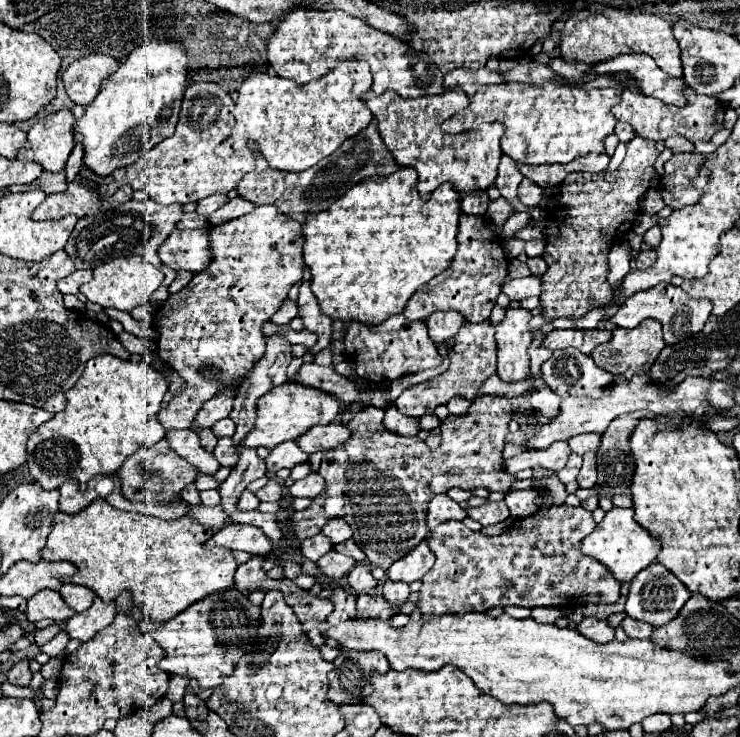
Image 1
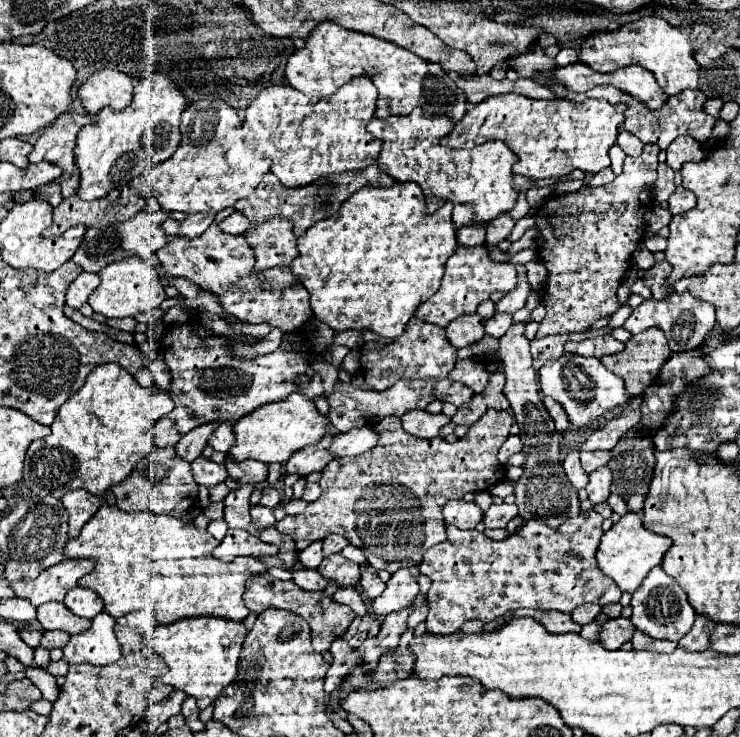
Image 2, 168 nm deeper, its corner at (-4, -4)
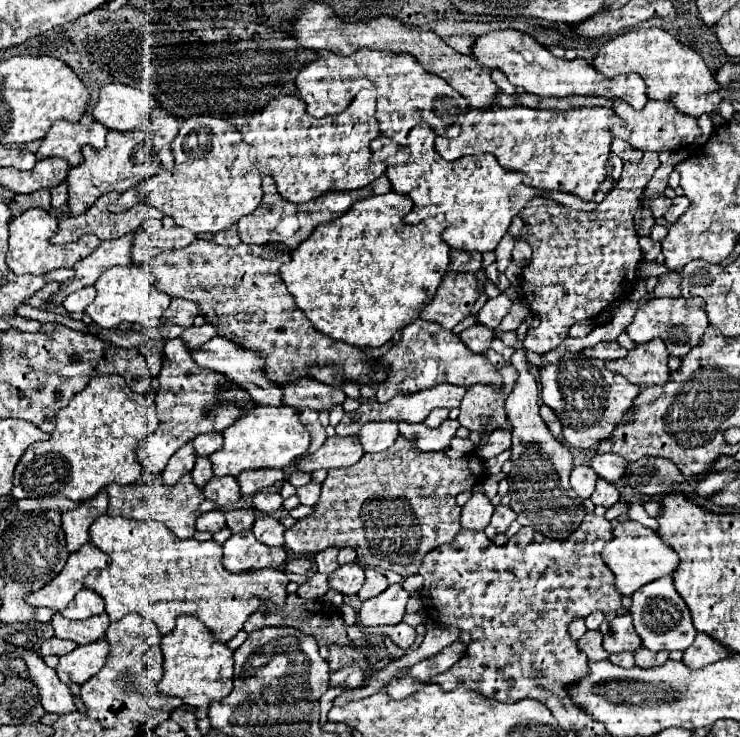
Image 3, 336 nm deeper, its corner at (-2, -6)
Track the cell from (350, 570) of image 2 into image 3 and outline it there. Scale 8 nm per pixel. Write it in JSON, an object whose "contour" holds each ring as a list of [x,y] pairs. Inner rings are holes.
{"contour":[[[343,564],[335,572],[329,574],[331,588],[335,588],[337,592],[347,594],[347,596],[357,594],[363,586],[363,580],[365,580],[365,574],[359,564]]]}

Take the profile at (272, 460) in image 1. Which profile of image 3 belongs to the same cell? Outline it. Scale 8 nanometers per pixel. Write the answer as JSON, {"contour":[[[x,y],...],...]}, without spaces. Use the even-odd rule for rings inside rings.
{"contour":[[[331,436],[325,440],[325,444],[309,454],[297,460],[295,468],[299,472],[315,472],[319,468],[341,468],[341,466],[351,466],[363,456],[363,448],[359,446],[359,440],[355,436]]]}

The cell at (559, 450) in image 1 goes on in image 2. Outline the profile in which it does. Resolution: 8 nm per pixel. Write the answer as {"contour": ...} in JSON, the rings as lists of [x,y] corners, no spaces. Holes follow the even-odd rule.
{"contour":[[[569,452],[567,458],[565,458],[565,462],[563,462],[563,468],[565,468],[565,474],[567,474],[569,482],[571,482],[577,490],[581,490],[581,488],[587,486],[589,476],[587,476],[587,474],[583,472],[583,468],[581,468],[579,452]]]}

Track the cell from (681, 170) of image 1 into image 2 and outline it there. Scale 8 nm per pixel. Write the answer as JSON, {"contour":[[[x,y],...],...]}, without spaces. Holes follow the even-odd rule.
{"contour":[[[677,188],[671,198],[669,198],[669,212],[675,216],[675,214],[683,214],[687,210],[691,210],[693,206],[697,204],[697,198],[691,190],[685,190],[685,188]]]}

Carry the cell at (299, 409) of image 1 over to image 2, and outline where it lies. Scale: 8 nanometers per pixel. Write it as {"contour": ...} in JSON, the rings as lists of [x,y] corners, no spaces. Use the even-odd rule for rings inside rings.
{"contour":[[[291,394],[287,400],[259,406],[259,410],[253,410],[251,414],[235,422],[233,424],[235,444],[229,448],[227,456],[235,462],[253,458],[265,464],[273,464],[273,462],[285,464],[289,456],[295,454],[297,450],[319,442],[319,438],[325,436],[327,424],[329,424],[327,418],[319,414],[319,410],[309,398],[305,398],[303,394]]]}

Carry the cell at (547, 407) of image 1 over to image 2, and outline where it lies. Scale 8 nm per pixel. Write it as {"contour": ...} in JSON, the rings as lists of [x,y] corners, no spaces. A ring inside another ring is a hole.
{"contour":[[[543,398],[543,404],[545,404],[545,408],[547,408],[547,412],[551,414],[551,418],[553,418],[553,422],[555,422],[555,428],[559,430],[559,432],[565,432],[567,428],[569,428],[569,418],[567,418],[567,414],[565,414],[565,410],[559,406],[559,402],[555,402],[553,398]]]}

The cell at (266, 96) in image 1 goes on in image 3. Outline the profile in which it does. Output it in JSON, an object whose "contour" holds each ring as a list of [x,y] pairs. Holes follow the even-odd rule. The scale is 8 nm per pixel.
{"contour":[[[361,90],[341,114],[323,118],[309,115],[306,104],[297,96],[277,96],[249,122],[245,142],[257,150],[259,168],[275,180],[279,194],[301,204],[331,190],[363,188],[379,178],[385,164],[369,160],[369,142],[377,136],[373,90]]]}

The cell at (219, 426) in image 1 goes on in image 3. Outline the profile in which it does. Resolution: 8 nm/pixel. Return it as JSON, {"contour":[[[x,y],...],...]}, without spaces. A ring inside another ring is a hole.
{"contour":[[[209,432],[209,434],[201,434],[193,438],[193,446],[197,456],[211,456],[213,452],[217,452],[223,444],[223,436],[221,432]]]}

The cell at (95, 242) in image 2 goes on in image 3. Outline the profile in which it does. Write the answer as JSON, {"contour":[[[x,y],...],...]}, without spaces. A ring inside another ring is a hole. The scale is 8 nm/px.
{"contour":[[[139,230],[129,232],[121,238],[115,240],[103,240],[99,244],[99,248],[95,252],[91,252],[87,258],[79,260],[73,270],[75,270],[75,278],[71,282],[61,284],[61,290],[53,296],[53,302],[63,302],[63,298],[83,286],[91,286],[95,284],[95,280],[111,266],[127,266],[131,262],[131,246],[133,246],[133,238],[137,236]]]}

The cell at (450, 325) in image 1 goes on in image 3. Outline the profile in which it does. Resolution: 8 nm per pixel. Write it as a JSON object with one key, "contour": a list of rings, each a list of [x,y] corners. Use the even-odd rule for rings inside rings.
{"contour":[[[473,324],[469,328],[465,328],[459,338],[463,340],[463,344],[471,350],[471,352],[485,352],[489,350],[489,344],[493,340],[493,330],[491,328],[485,328],[483,324]]]}

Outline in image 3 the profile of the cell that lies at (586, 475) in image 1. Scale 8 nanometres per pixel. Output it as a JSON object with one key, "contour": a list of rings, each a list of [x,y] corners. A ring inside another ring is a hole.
{"contour":[[[597,480],[597,486],[595,486],[595,492],[593,492],[593,496],[591,496],[591,502],[593,504],[601,504],[601,506],[605,506],[605,508],[611,508],[617,500],[619,500],[619,490],[617,490],[617,486],[615,484],[611,484],[611,482],[607,482],[607,480]]]}

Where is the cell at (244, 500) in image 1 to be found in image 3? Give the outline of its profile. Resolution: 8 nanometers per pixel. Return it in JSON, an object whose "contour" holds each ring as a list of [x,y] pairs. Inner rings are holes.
{"contour":[[[259,516],[253,526],[251,532],[255,534],[255,538],[267,546],[283,546],[283,532],[285,528],[279,524],[279,520],[271,518],[271,516]]]}

